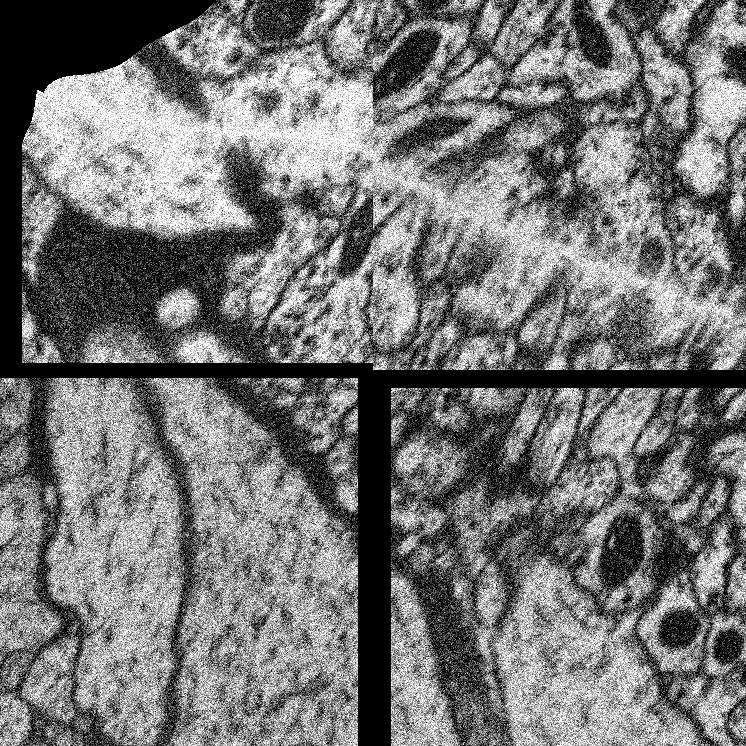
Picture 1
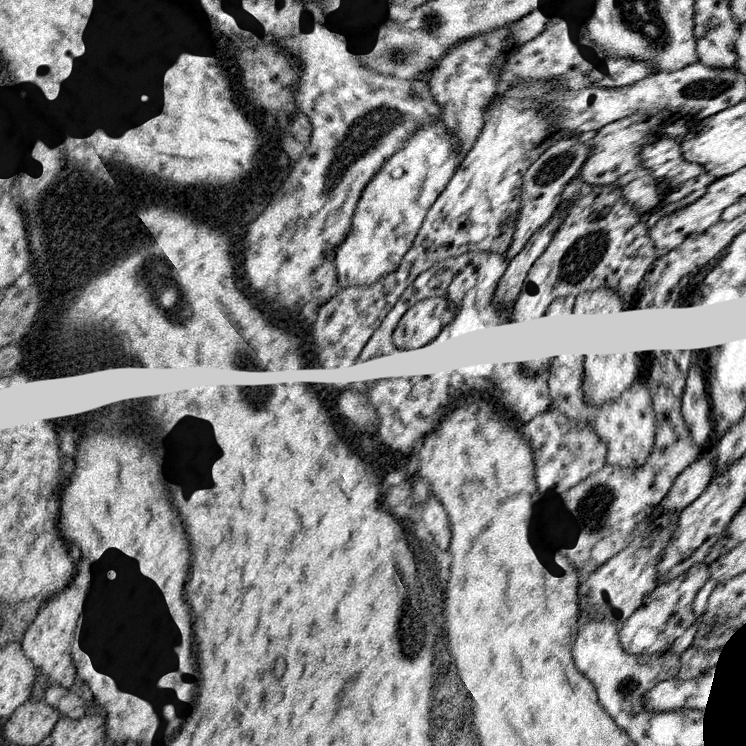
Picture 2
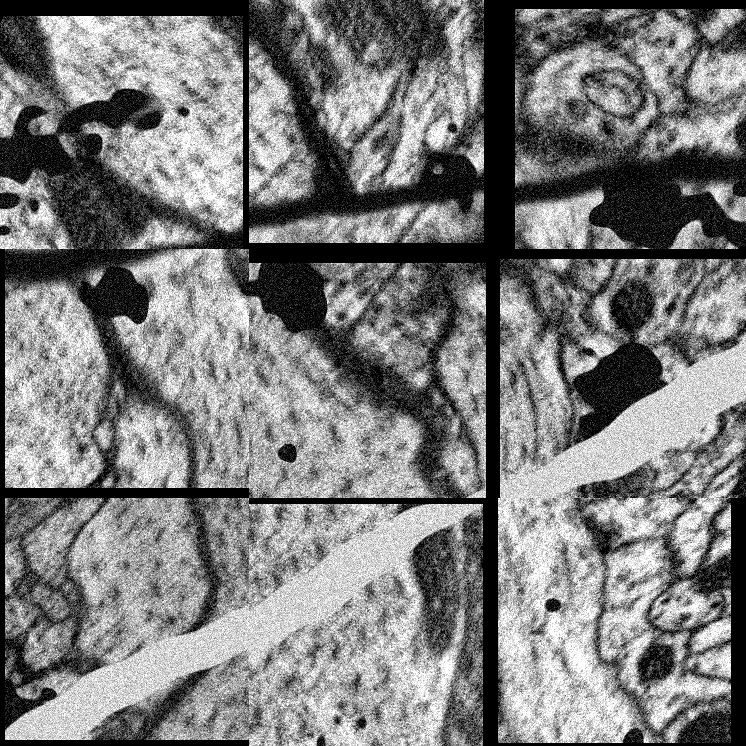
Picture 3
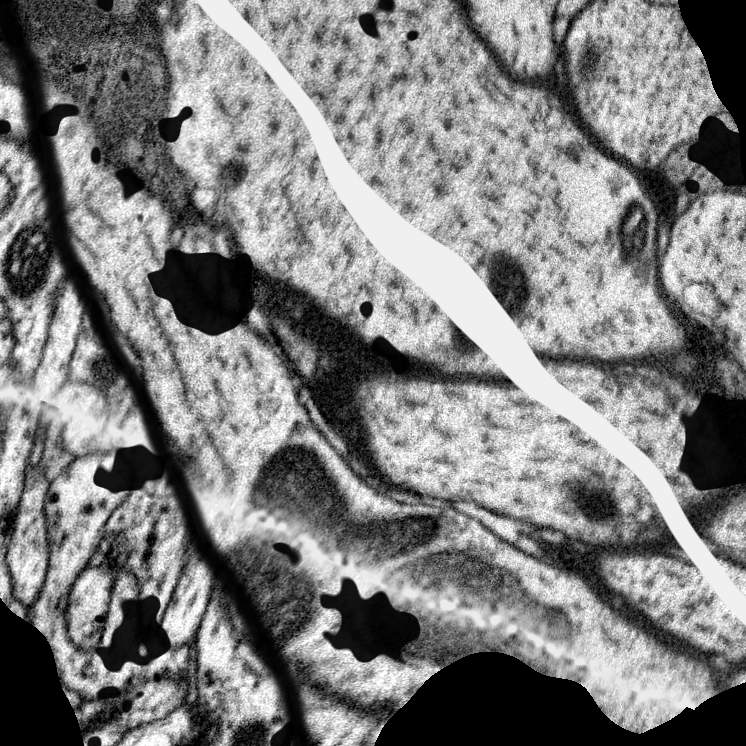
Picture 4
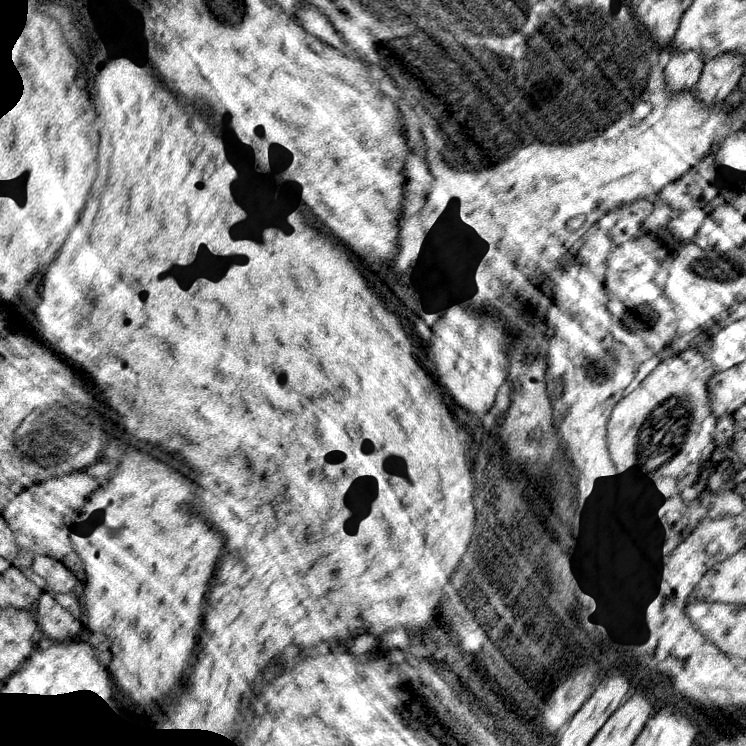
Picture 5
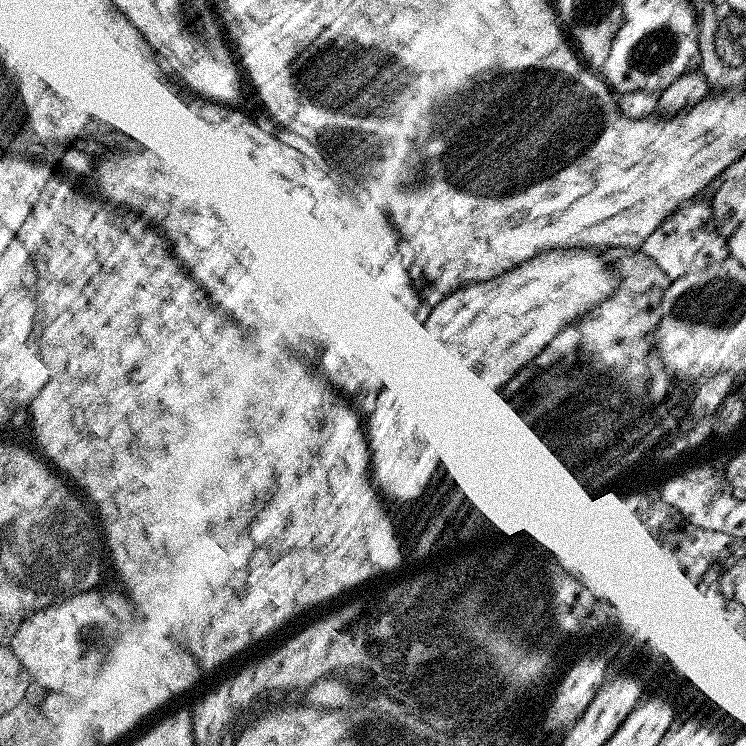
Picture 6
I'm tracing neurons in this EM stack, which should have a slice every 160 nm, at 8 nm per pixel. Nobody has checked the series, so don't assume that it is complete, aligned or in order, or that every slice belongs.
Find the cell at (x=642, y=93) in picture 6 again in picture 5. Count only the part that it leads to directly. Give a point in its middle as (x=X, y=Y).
(x=683, y=71)

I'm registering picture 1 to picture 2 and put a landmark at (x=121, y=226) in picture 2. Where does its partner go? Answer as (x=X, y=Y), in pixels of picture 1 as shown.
(x=131, y=277)

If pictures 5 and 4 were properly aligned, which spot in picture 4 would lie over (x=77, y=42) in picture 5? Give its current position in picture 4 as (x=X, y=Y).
(x=743, y=367)

